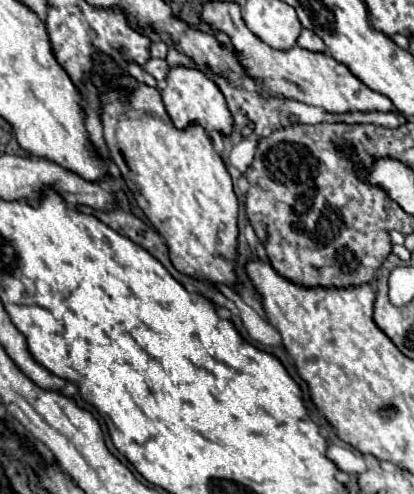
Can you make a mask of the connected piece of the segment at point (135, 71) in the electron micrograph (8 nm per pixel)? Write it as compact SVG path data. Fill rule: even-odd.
M131 62L131 64L129 64L127 74L129 74L131 78L135 78L137 82L141 82L141 84L147 84L147 86L153 86L153 88L157 86L157 84L155 84L155 78L153 78L153 76L149 76L149 74L147 74L141 66L137 66L135 62Z

